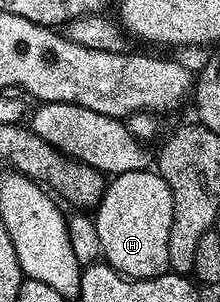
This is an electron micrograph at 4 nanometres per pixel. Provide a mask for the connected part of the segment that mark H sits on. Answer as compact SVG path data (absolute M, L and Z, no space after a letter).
M152 168L127 171L110 180L105 186L105 194L95 206L95 220L99 231L101 257L125 277L158 277L161 273L170 272L167 241L171 239L171 223L173 222L173 192L169 184L161 178L161 174Z

